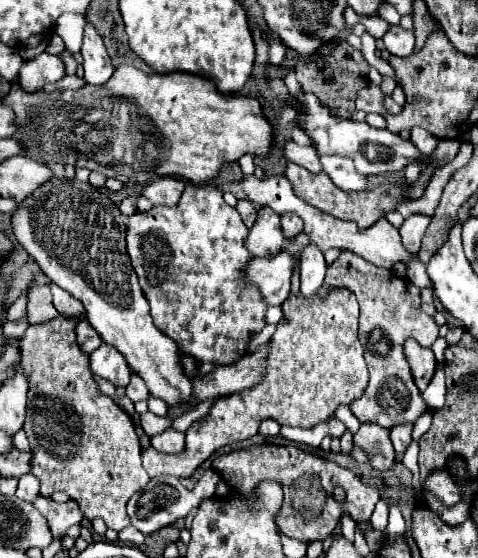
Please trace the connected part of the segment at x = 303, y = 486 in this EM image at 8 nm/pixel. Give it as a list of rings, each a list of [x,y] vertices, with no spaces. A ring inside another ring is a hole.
[[[253,444],[239,452],[229,452],[213,460],[213,470],[225,480],[235,492],[251,492],[263,480],[277,480],[283,486],[283,508],[277,518],[281,532],[297,540],[325,540],[337,526],[343,512],[353,516],[355,522],[367,522],[375,504],[381,500],[377,488],[365,486],[351,470],[337,466],[317,454],[305,452],[297,446],[277,446],[277,444]],[[335,486],[345,490],[345,500],[337,502],[333,498]]]

